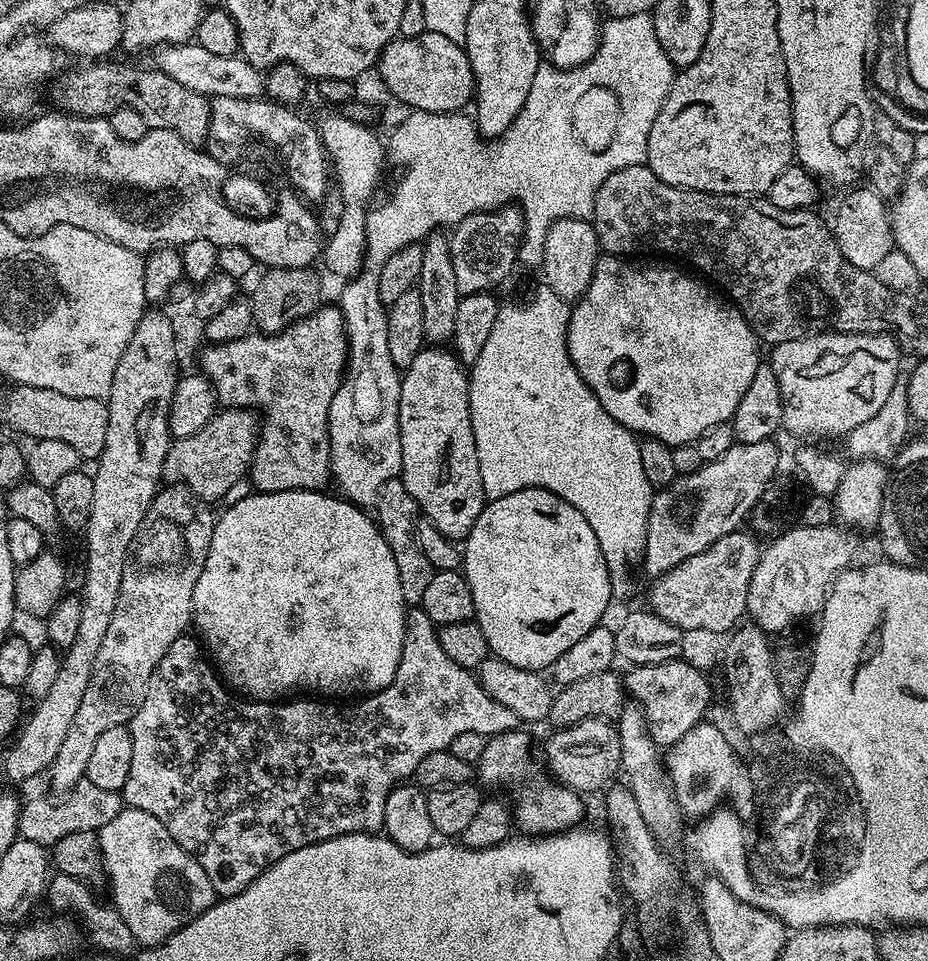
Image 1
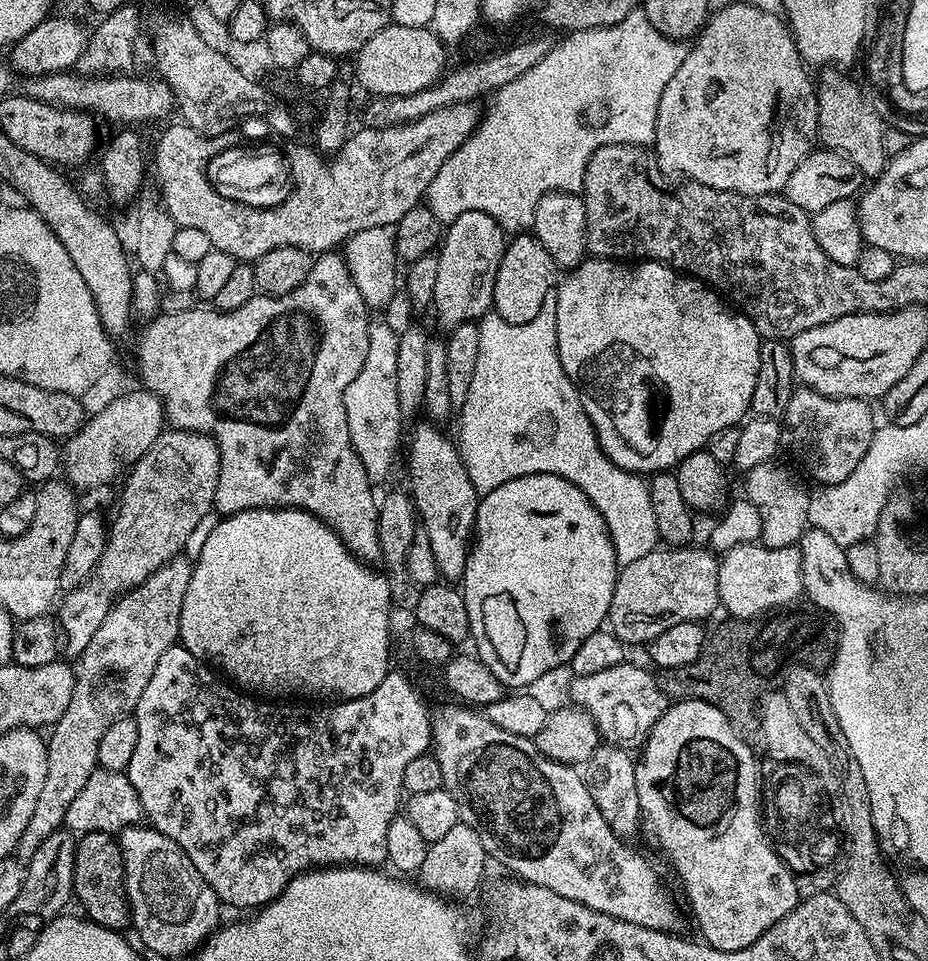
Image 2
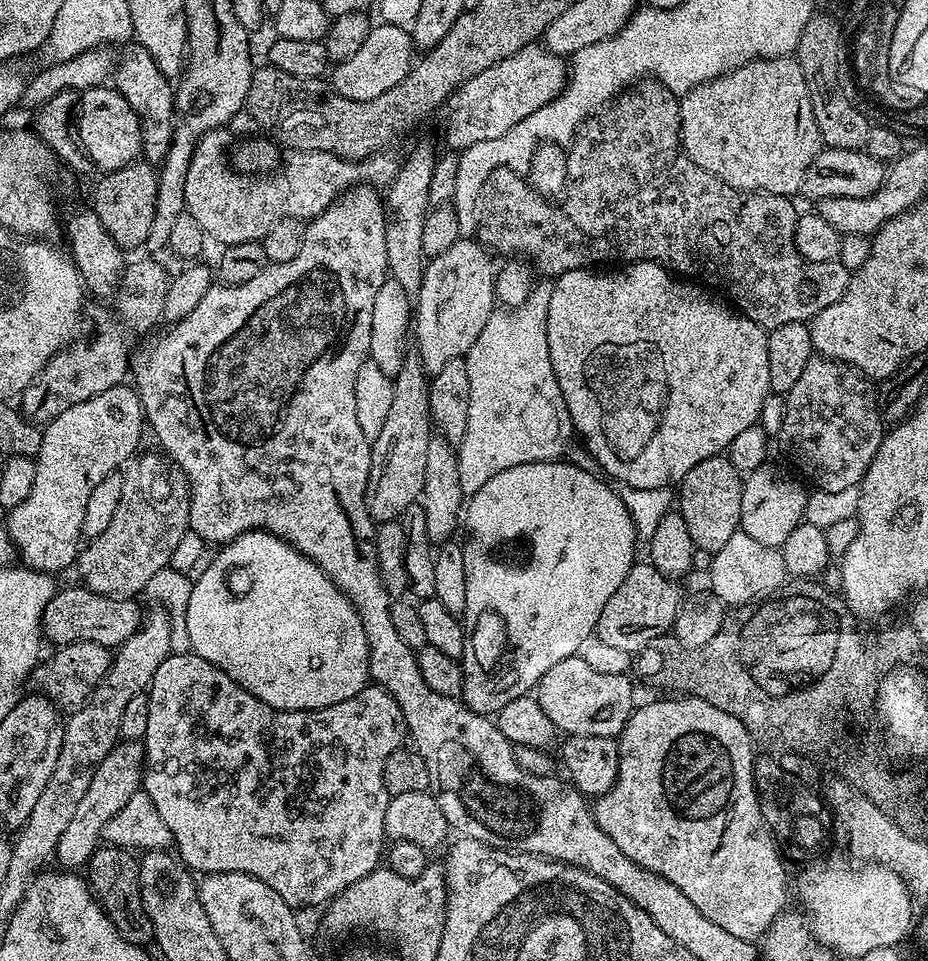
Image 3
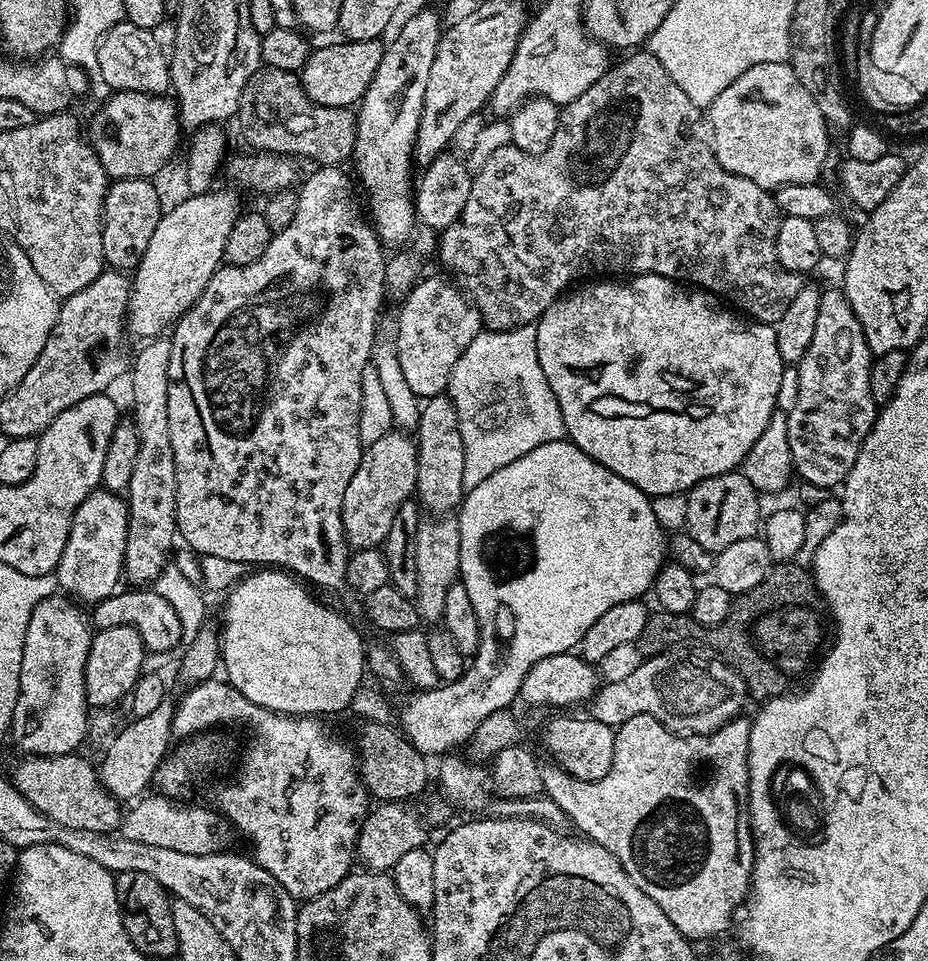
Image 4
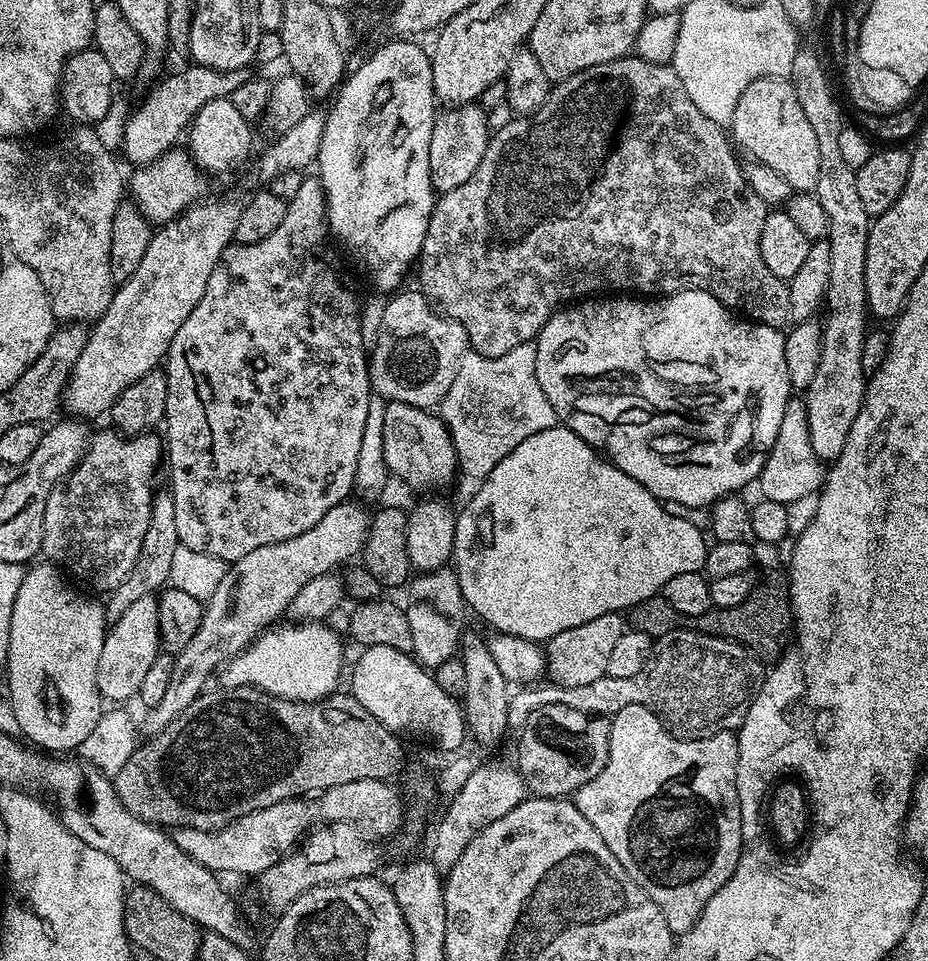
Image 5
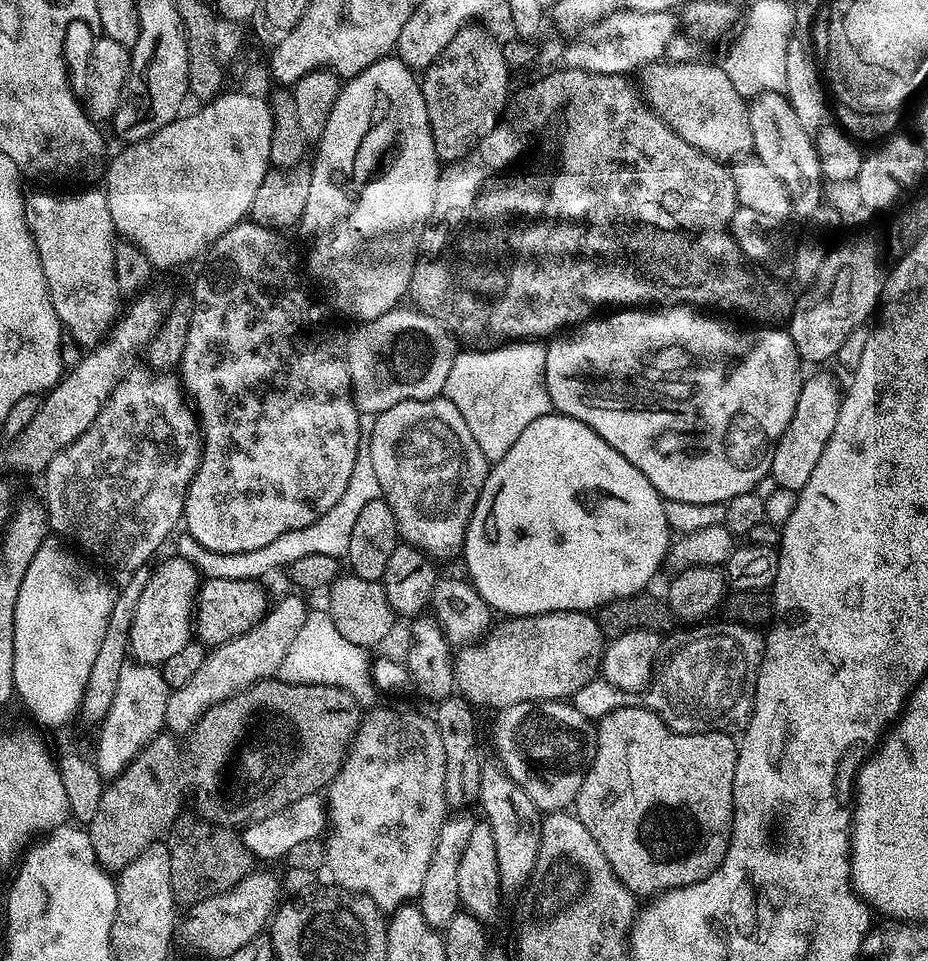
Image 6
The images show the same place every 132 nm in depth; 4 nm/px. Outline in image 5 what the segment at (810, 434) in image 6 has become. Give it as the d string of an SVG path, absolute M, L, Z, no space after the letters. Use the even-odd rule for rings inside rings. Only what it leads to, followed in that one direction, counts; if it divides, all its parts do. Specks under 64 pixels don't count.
M803 399L788 401L786 414L782 414L782 426L778 426L778 438L766 458L758 477L759 495L770 502L789 504L805 494L817 494L824 486L826 475L825 461L810 446L810 426L808 425L808 406Z

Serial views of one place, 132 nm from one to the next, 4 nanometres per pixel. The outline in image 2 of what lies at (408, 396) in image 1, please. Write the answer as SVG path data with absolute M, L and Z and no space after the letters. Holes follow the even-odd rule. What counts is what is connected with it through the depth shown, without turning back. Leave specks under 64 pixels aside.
M424 422L412 432L412 445L408 448L408 484L410 495L419 523L426 530L426 538L430 538L430 547L434 554L434 562L438 562L441 577L448 582L460 582L464 579L466 562L470 551L470 541L476 527L476 505L478 494L470 476L466 474L466 466L460 457L457 441L444 433L443 427L432 422Z

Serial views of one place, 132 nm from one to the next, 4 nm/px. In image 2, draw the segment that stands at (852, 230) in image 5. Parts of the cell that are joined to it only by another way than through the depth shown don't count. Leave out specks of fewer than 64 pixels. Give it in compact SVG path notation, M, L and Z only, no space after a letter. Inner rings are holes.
M803 386L797 387L793 391L790 402L786 406L782 417L782 444L788 452L813 476L817 485L837 484L846 482L850 474L862 462L866 450L870 450L870 442L874 438L878 421L872 413L873 405L867 400L858 398L830 398L818 394L812 388Z

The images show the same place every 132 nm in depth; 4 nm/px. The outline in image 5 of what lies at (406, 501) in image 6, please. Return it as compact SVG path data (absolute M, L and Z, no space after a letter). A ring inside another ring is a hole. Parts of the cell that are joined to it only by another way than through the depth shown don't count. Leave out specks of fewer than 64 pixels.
M389 403L384 410L382 450L385 469L412 488L444 488L458 476L456 450L448 427L429 409Z

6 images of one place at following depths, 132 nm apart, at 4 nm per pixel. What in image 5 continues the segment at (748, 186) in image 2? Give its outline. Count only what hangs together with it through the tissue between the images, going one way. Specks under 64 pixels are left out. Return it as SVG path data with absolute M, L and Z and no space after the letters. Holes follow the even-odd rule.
M763 76L738 98L730 121L730 136L737 145L749 152L757 164L770 166L797 192L812 192L818 182L818 137L815 136L791 79L782 76Z

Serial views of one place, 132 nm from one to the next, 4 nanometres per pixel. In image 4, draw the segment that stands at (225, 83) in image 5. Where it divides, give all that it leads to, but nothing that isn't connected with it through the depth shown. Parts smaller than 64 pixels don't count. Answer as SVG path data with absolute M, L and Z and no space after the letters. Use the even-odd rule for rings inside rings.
M113 91L101 104L104 105L97 110L92 125L87 125L86 135L109 177L112 180L156 178L180 144L182 127L175 99L150 92Z

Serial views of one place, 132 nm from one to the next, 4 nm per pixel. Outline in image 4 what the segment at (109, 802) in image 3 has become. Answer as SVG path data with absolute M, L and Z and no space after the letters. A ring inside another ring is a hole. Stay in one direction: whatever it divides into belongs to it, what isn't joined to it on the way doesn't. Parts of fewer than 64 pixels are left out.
M165 702L162 706L158 706L158 710L154 710L154 714L129 719L129 724L107 741L109 742L108 749L104 752L104 761L99 761L98 771L101 780L117 800L132 802L149 791L150 785L155 781L158 766L165 756L169 755L170 745L174 740L172 735L173 711L173 705Z

